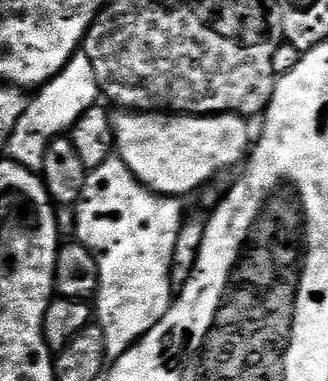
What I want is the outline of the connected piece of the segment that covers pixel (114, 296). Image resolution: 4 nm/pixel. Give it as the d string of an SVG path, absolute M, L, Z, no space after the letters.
M110 157L103 164L88 170L83 196L79 198L78 204L73 211L73 214L75 214L74 238L82 243L85 249L89 249L97 261L99 288L95 290L93 296L93 315L97 320L97 325L103 330L105 353L108 360L114 361L120 359L138 339L145 337L145 333L149 333L149 329L153 329L153 325L157 325L157 321L161 321L161 317L165 317L165 313L172 305L171 262L175 259L175 246L179 243L179 230L183 227L183 203L184 200L182 198L172 197L170 195L158 195L156 191L149 190L145 184L137 182L131 170L125 165L125 161L118 157Z

